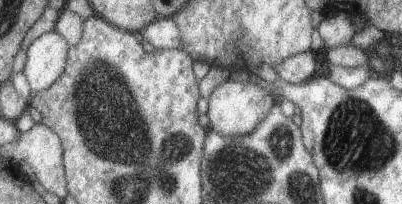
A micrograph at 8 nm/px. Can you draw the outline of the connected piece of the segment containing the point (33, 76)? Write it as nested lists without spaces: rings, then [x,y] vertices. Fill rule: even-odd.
[[[55,30],[36,38],[30,44],[23,74],[30,84],[32,94],[56,83],[65,70],[69,48],[66,40]]]

